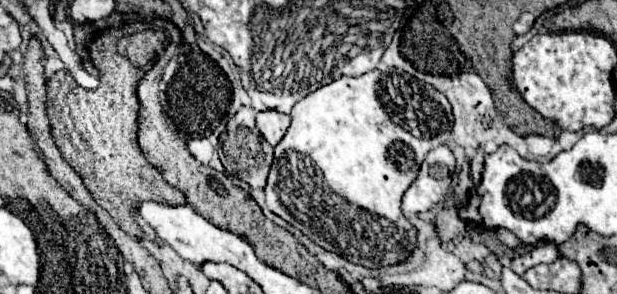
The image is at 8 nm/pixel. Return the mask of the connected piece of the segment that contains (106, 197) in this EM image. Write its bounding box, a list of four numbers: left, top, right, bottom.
[46,50,186,234]

